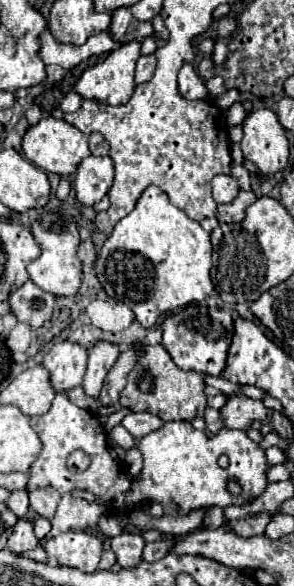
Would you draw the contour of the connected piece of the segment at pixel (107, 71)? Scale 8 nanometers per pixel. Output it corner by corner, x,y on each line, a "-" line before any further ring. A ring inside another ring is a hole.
131,41
111,51
109,57
87,69
75,83
75,91
83,99
93,99
105,105
123,105
135,89
133,73
139,59
139,41

